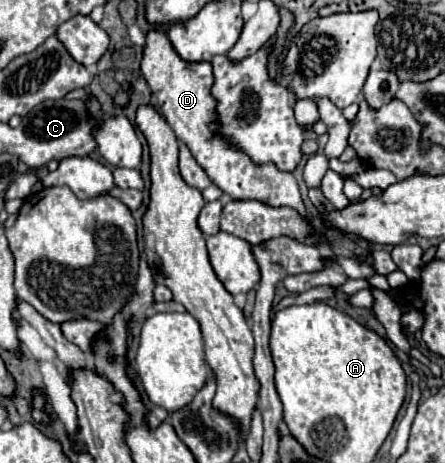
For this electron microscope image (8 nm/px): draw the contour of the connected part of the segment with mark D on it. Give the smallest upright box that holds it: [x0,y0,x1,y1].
[141,29,309,219]

